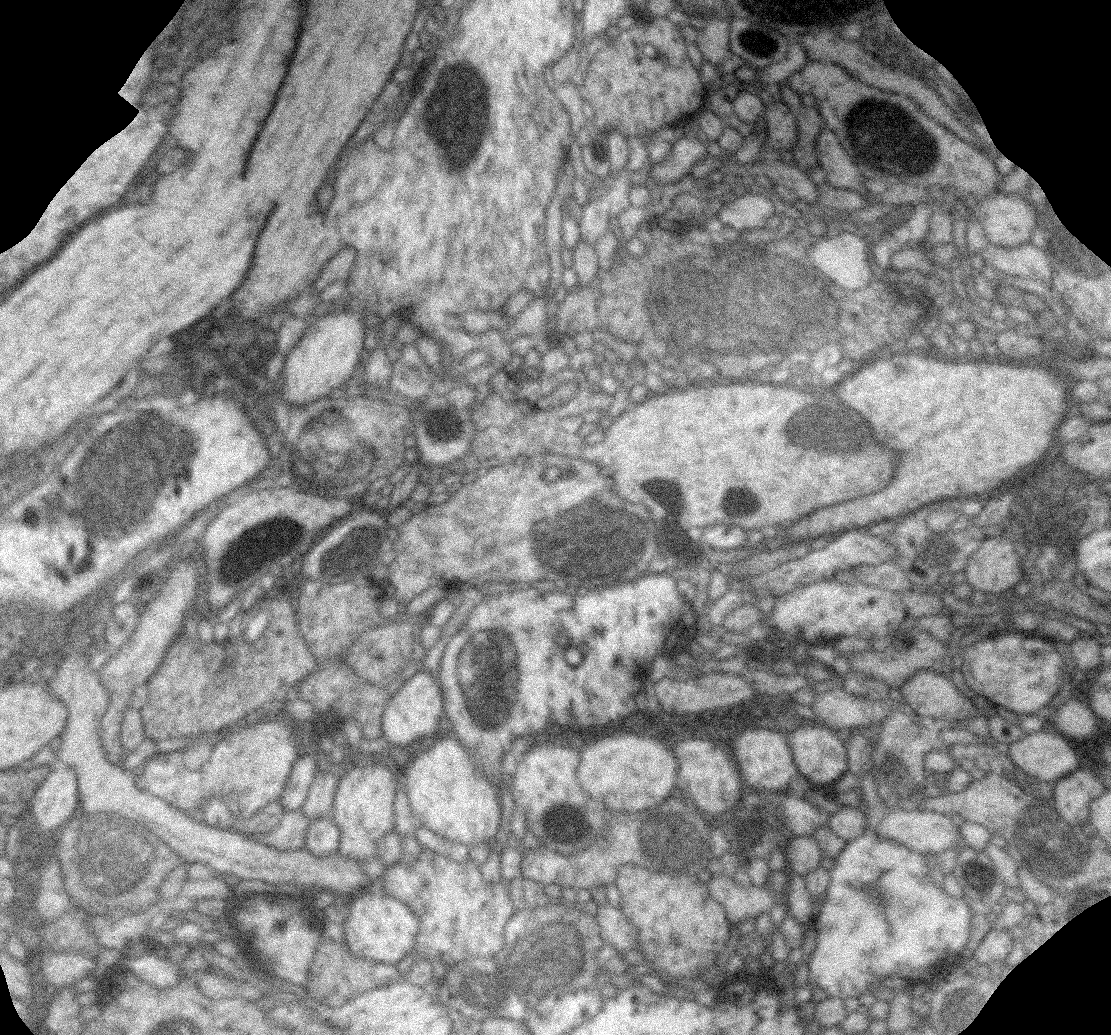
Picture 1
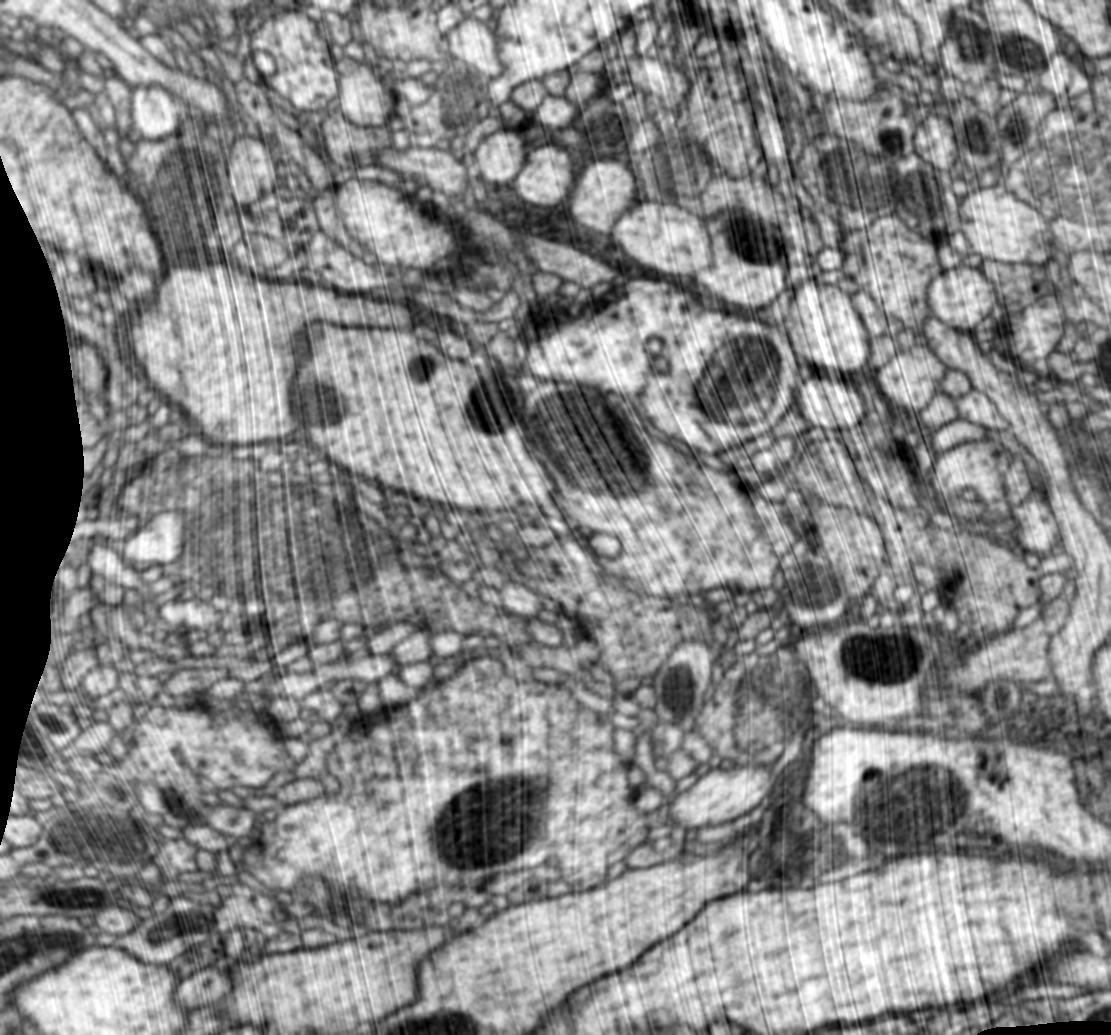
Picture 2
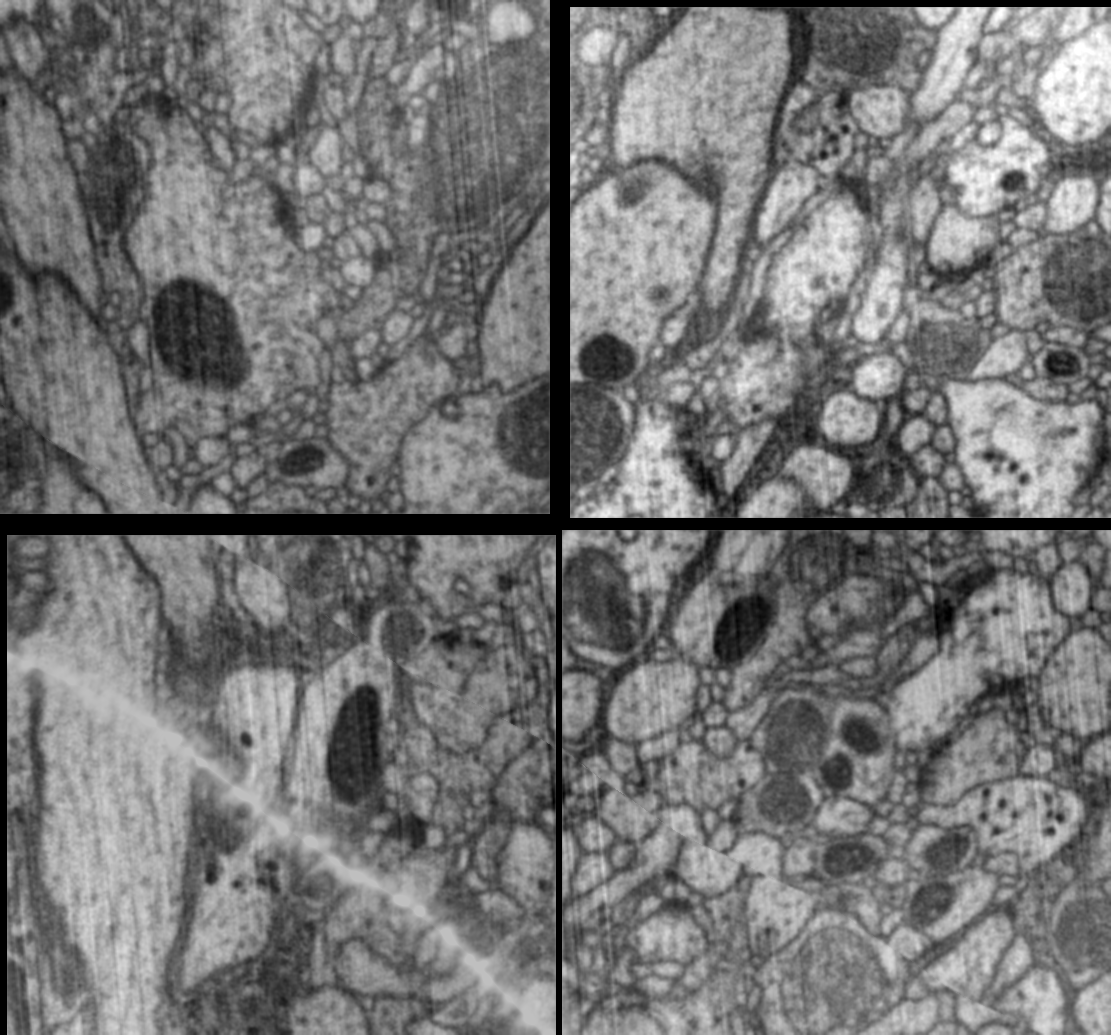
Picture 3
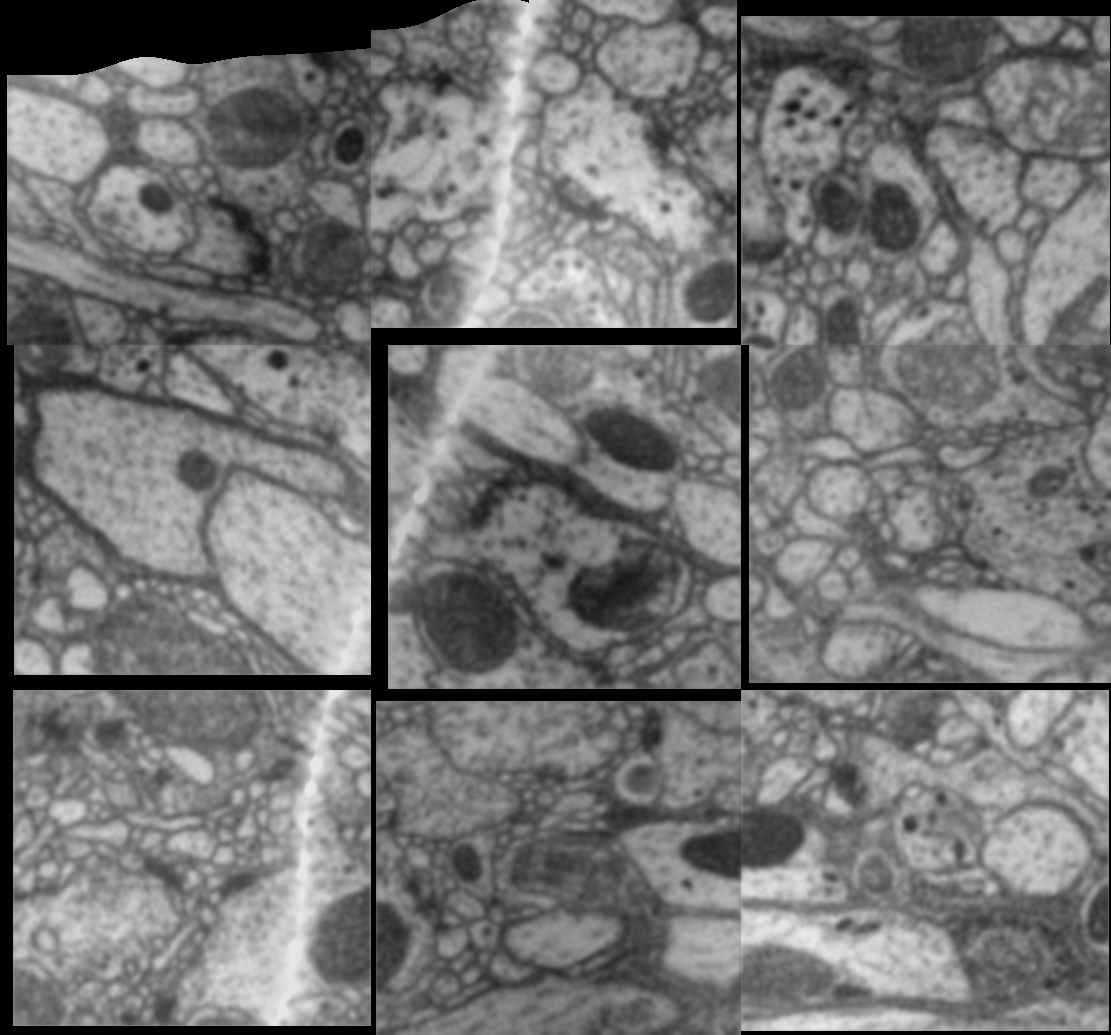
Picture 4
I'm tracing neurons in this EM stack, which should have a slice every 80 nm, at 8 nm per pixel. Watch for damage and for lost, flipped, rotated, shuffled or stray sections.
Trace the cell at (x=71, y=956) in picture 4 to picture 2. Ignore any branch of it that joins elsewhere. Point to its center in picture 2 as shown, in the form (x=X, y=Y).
(x=187, y=751)

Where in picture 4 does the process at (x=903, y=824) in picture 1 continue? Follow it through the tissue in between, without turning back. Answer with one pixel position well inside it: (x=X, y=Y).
(x=335, y=198)

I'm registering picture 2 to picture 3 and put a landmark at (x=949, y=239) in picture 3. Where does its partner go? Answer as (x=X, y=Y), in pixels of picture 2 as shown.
(x=361, y=106)

